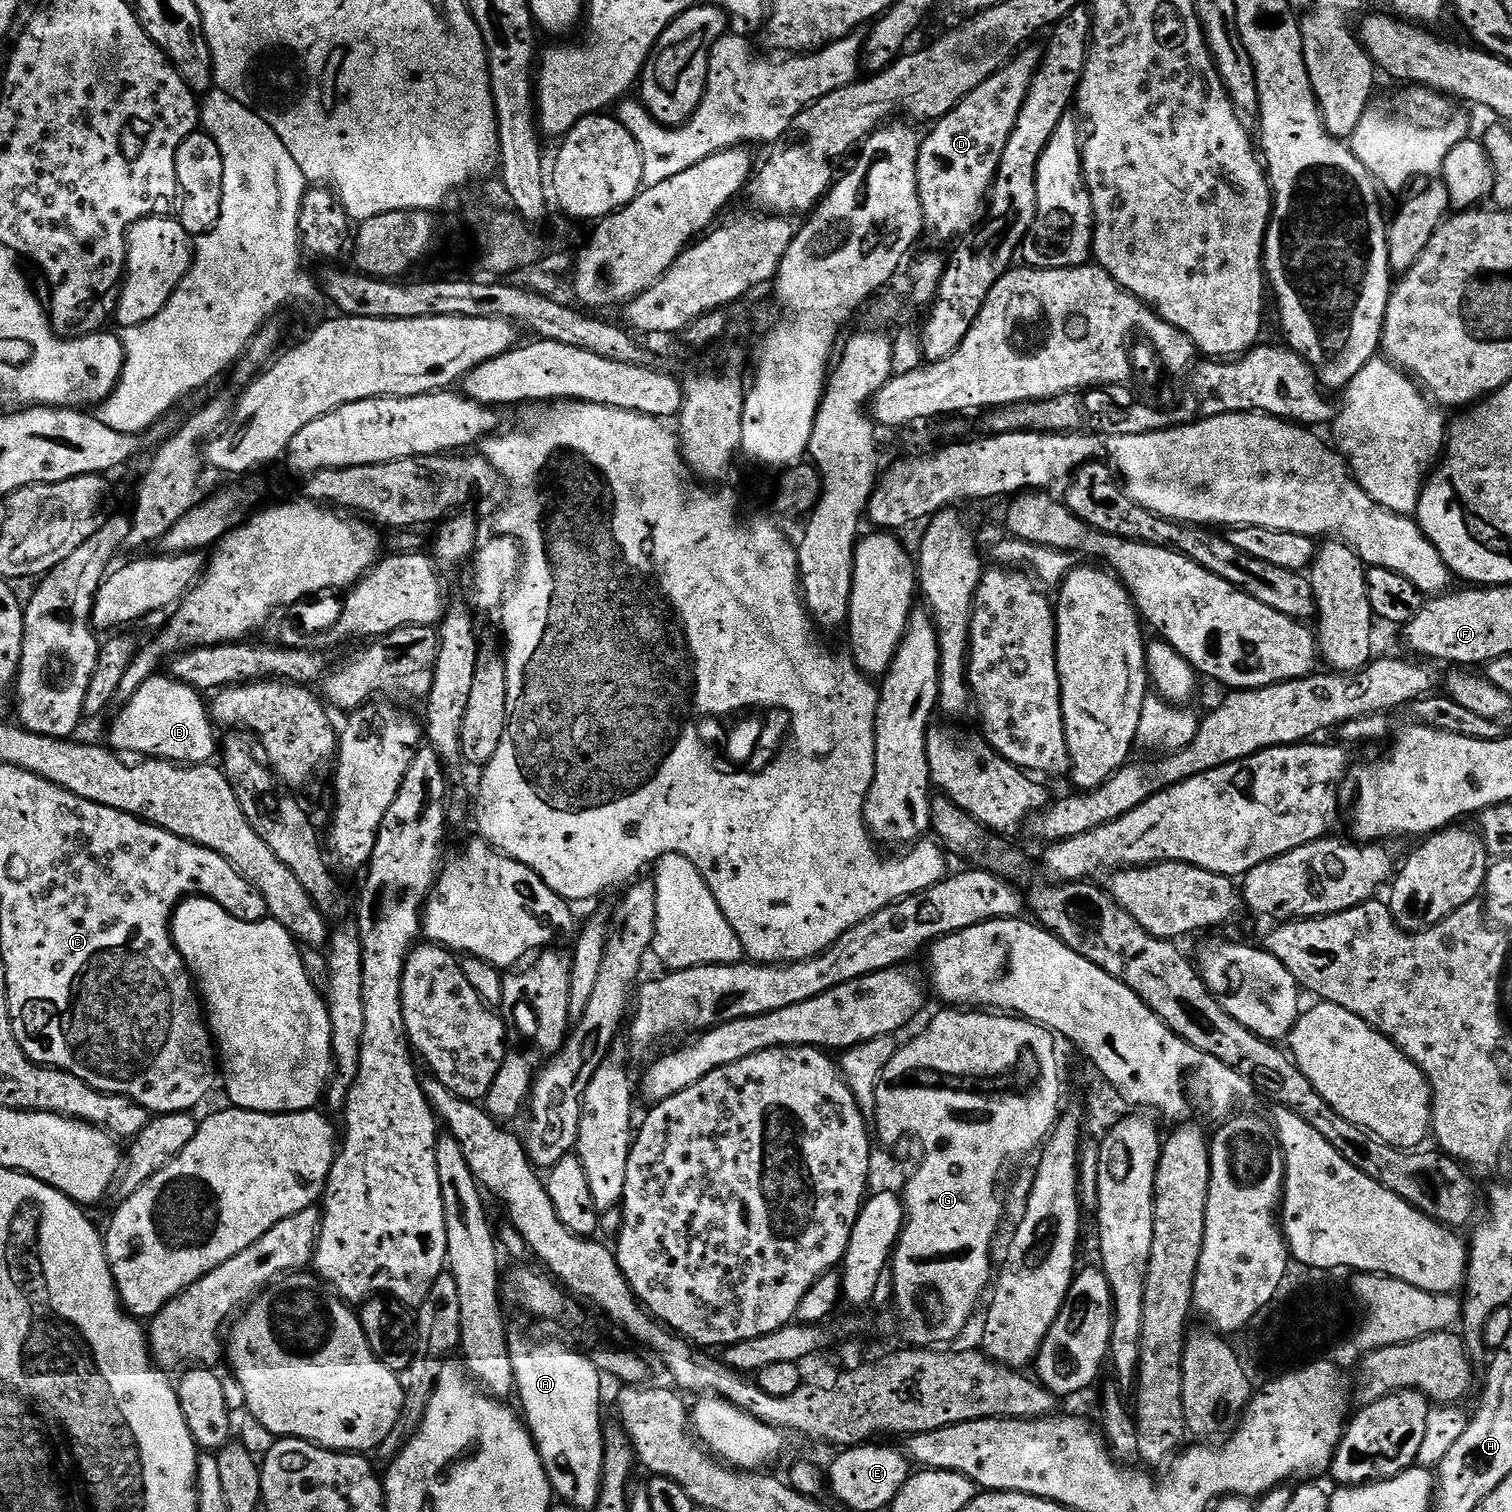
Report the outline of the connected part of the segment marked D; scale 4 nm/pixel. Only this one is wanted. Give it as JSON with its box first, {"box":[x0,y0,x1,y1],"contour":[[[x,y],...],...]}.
{"box":[916,46,1042,242],"contour":[[[1033,46],[1025,47],[999,69],[994,75],[987,79],[982,86],[978,86],[972,91],[966,99],[963,100],[954,111],[950,111],[942,119],[938,120],[931,128],[932,132],[923,137],[920,143],[919,158],[916,163],[916,173],[918,174],[919,198],[924,214],[924,226],[927,235],[931,235],[936,242],[948,242],[964,234],[969,235],[982,221],[986,214],[986,199],[991,195],[993,182],[996,180],[998,166],[1001,165],[1002,154],[1005,153],[1006,144],[1010,140],[1010,134],[1013,133],[1014,126],[1018,120],[1018,114],[1021,113],[1022,104],[1025,101],[1026,94],[1030,88],[1030,82],[1033,80],[1042,59],[1041,49]]]}

